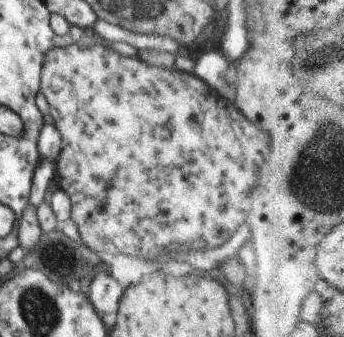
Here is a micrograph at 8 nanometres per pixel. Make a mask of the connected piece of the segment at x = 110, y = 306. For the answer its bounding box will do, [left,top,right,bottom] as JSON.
[88,273,122,317]

